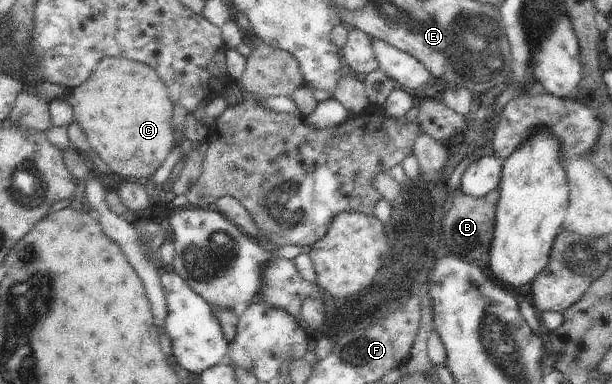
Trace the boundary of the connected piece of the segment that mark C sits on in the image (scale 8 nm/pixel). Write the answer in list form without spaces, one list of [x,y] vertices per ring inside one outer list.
[[[104,57],[98,62],[89,79],[69,90],[66,100],[73,108],[73,120],[87,136],[88,142],[98,156],[111,168],[112,173],[122,179],[132,176],[136,180],[150,178],[164,164],[170,151],[178,141],[178,133],[172,128],[173,104],[169,90],[147,64],[118,57]]]

